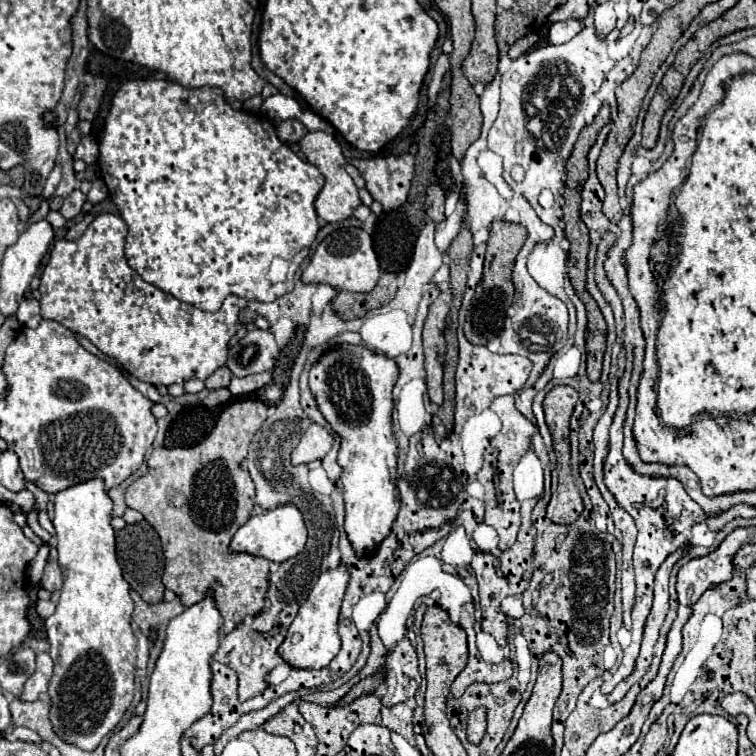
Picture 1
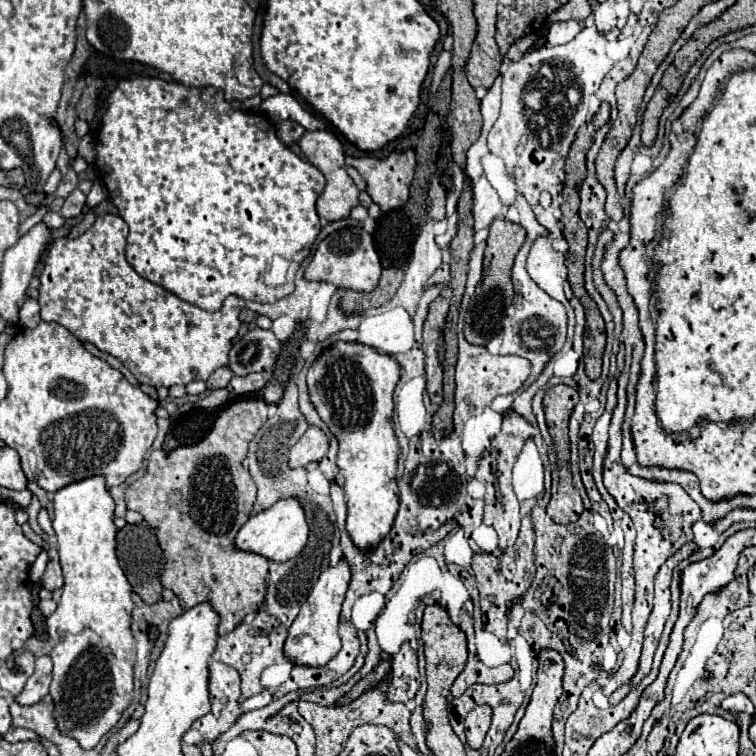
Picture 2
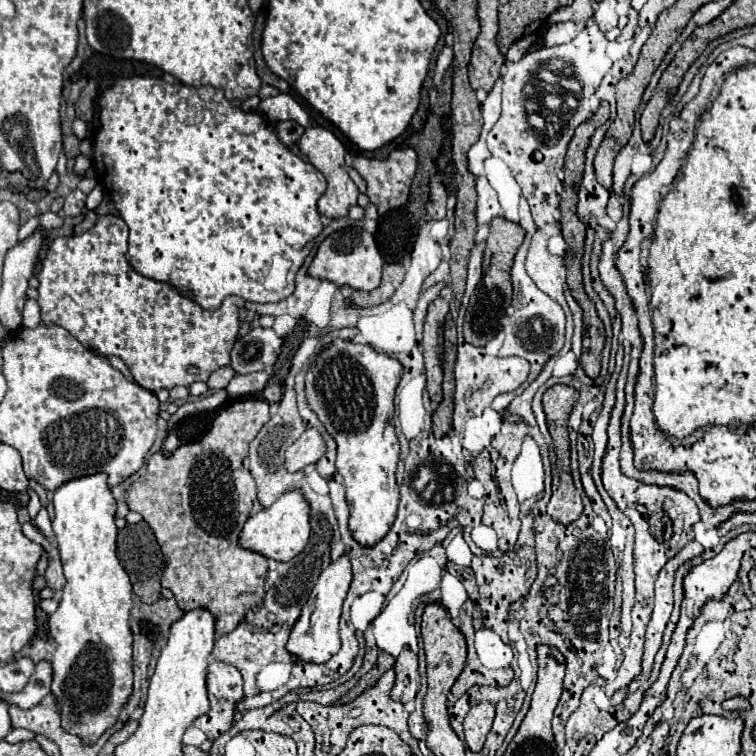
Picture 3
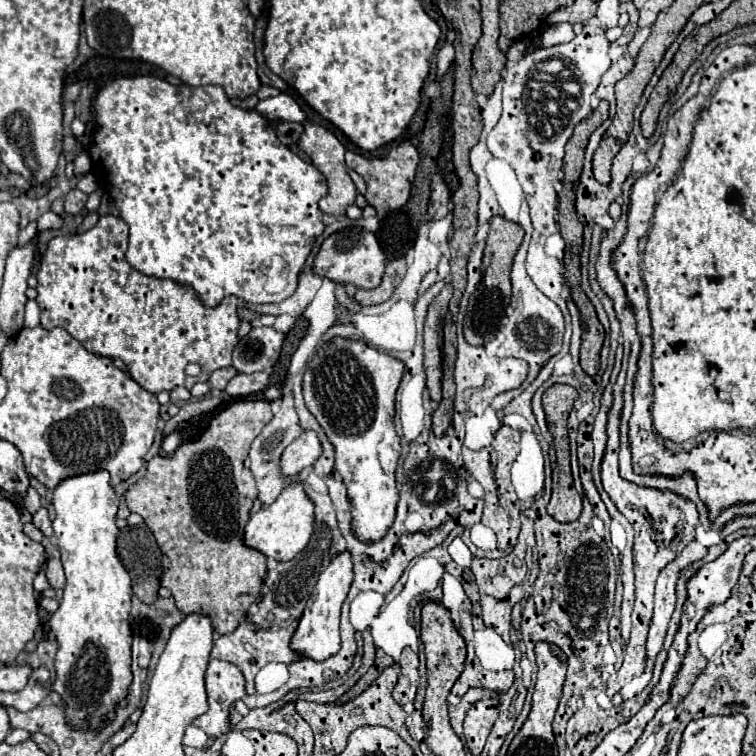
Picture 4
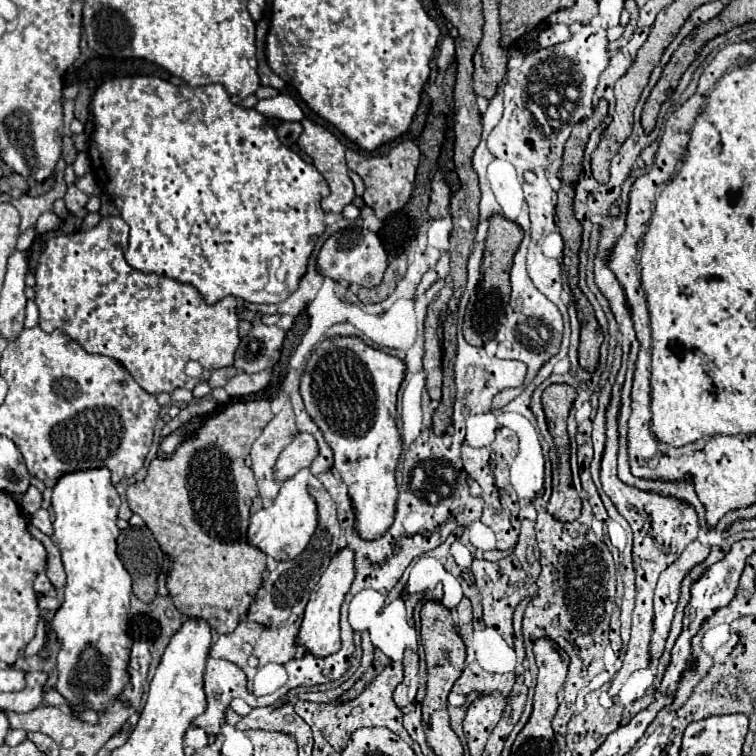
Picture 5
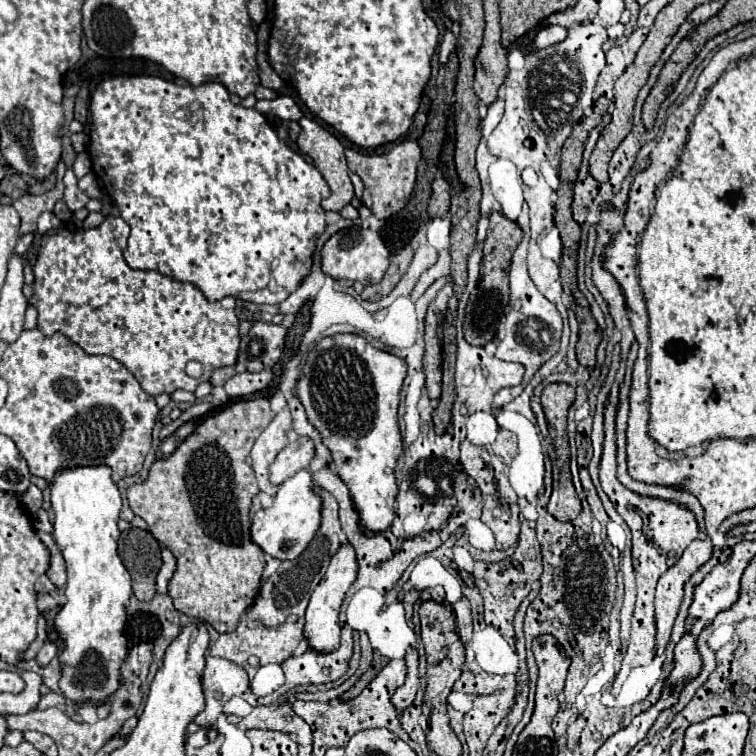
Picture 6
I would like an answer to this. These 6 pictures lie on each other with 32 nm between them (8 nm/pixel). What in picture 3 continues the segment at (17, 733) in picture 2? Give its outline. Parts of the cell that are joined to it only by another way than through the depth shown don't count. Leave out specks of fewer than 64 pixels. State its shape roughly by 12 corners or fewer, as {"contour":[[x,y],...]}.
{"contour":[[22,728],[10,730],[6,736],[6,742],[16,742],[32,740],[34,734]]}

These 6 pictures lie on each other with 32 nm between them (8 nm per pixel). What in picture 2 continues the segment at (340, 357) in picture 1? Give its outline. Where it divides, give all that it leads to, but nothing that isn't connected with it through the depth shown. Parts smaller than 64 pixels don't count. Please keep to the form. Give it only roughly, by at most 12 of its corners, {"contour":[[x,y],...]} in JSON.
{"contour":[[334,342],[308,368],[360,550],[398,512],[400,364]]}

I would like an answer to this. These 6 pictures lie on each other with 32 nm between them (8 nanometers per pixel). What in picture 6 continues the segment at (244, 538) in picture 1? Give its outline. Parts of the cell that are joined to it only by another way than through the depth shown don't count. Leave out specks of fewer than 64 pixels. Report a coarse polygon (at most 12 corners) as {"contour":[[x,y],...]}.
{"contour":[[310,470],[280,484],[250,536],[294,560],[318,532],[322,498]]}

